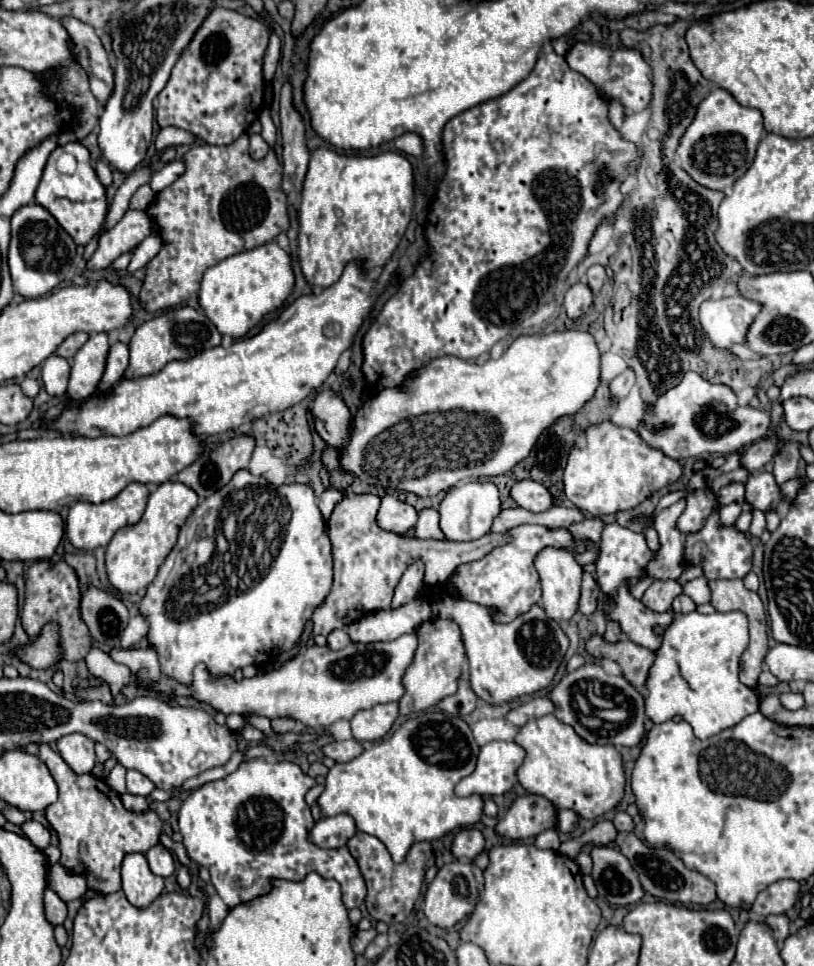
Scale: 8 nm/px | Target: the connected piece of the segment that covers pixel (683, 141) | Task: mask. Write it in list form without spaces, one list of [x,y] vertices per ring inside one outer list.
[[[716,87],[706,99],[700,101],[694,121],[680,137],[676,155],[680,157],[680,167],[696,183],[706,189],[724,191],[750,169],[762,135],[762,113],[752,107],[742,107],[728,91]]]

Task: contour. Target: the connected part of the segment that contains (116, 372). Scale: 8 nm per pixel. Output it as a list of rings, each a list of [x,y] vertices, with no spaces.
[[[114,343],[108,353],[108,363],[106,363],[104,377],[100,381],[100,389],[102,391],[110,389],[124,375],[126,367],[128,367],[128,347],[124,343]]]

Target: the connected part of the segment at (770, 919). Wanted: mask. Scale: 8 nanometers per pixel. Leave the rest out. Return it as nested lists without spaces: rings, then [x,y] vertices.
[[[768,915],[768,917],[764,917],[762,923],[766,923],[772,929],[772,935],[778,941],[784,941],[790,933],[790,921],[786,915]]]

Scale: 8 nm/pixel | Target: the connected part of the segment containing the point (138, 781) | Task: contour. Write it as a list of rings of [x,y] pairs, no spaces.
[[[130,769],[126,775],[126,787],[128,787],[128,793],[132,793],[132,795],[148,797],[150,791],[154,789],[154,783],[146,775],[142,775],[140,771]]]

